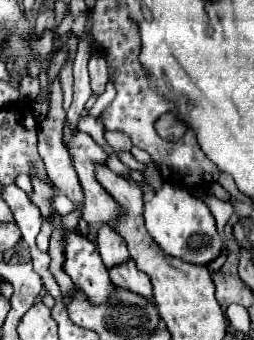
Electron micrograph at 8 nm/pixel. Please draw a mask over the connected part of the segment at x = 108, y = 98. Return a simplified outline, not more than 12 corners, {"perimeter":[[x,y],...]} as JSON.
{"perimeter":[[113,79],[107,81],[107,91],[87,103],[89,115],[97,117],[111,105],[115,97]]}

